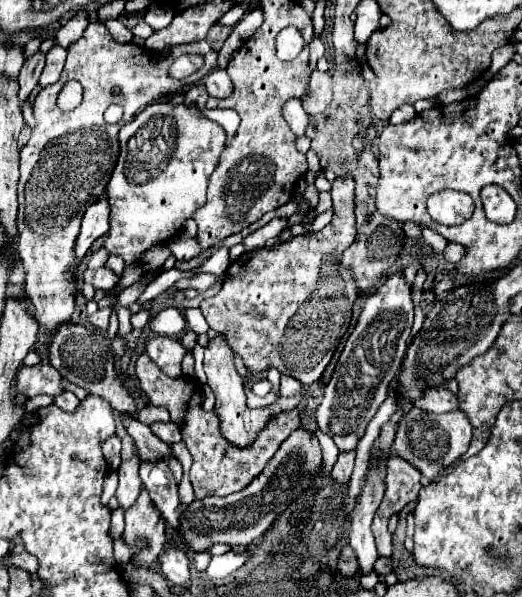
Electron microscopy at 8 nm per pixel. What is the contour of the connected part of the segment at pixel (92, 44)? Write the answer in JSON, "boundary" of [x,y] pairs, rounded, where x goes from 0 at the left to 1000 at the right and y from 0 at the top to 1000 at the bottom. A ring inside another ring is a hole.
{"boundary":[[[172,37],[157,64],[130,80],[126,111],[107,141],[88,144],[73,154],[65,184],[65,218],[54,241],[38,251],[38,305],[34,305],[34,405],[31,419],[42,432],[50,452],[50,486],[65,509],[65,533],[73,536],[73,593],[88,600],[88,576],[100,553],[115,539],[134,536],[142,523],[146,499],[146,449],[149,432],[142,425],[142,409],[153,389],[153,369],[172,342],[199,325],[215,285],[222,278],[230,241],[226,221],[249,204],[272,181],[303,171],[326,157],[345,154],[352,144],[383,137],[398,121],[414,114],[418,87],[429,67],[444,57],[444,44],[410,40],[398,60],[383,70],[364,70],[333,77],[322,94],[261,74],[222,70],[207,47]],[[349,90],[387,90],[395,94],[395,111],[364,131],[337,137],[322,131],[322,111]],[[130,134],[149,134],[161,147],[161,164],[153,178],[138,188],[119,188],[107,164]],[[218,147],[234,147],[226,161],[215,157]],[[215,171],[234,171],[238,194],[226,208],[203,208],[199,188]]]}

